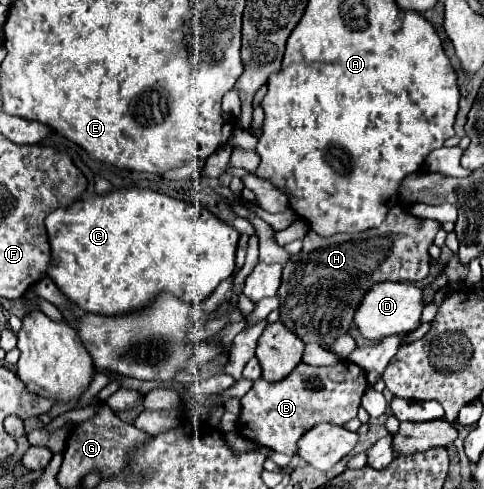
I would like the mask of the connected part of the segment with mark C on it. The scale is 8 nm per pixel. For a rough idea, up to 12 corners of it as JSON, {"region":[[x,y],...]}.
{"region":[[137,187],[47,215],[49,277],[99,315],[199,305],[241,237]]}

